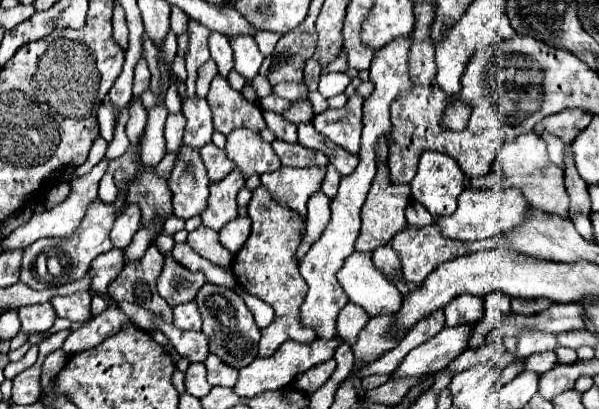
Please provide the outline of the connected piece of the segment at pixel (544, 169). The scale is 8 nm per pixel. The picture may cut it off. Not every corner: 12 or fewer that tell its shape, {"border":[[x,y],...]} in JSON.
{"border":[[534,132],[504,144],[474,188],[522,188],[532,208],[570,218],[564,170]]}

